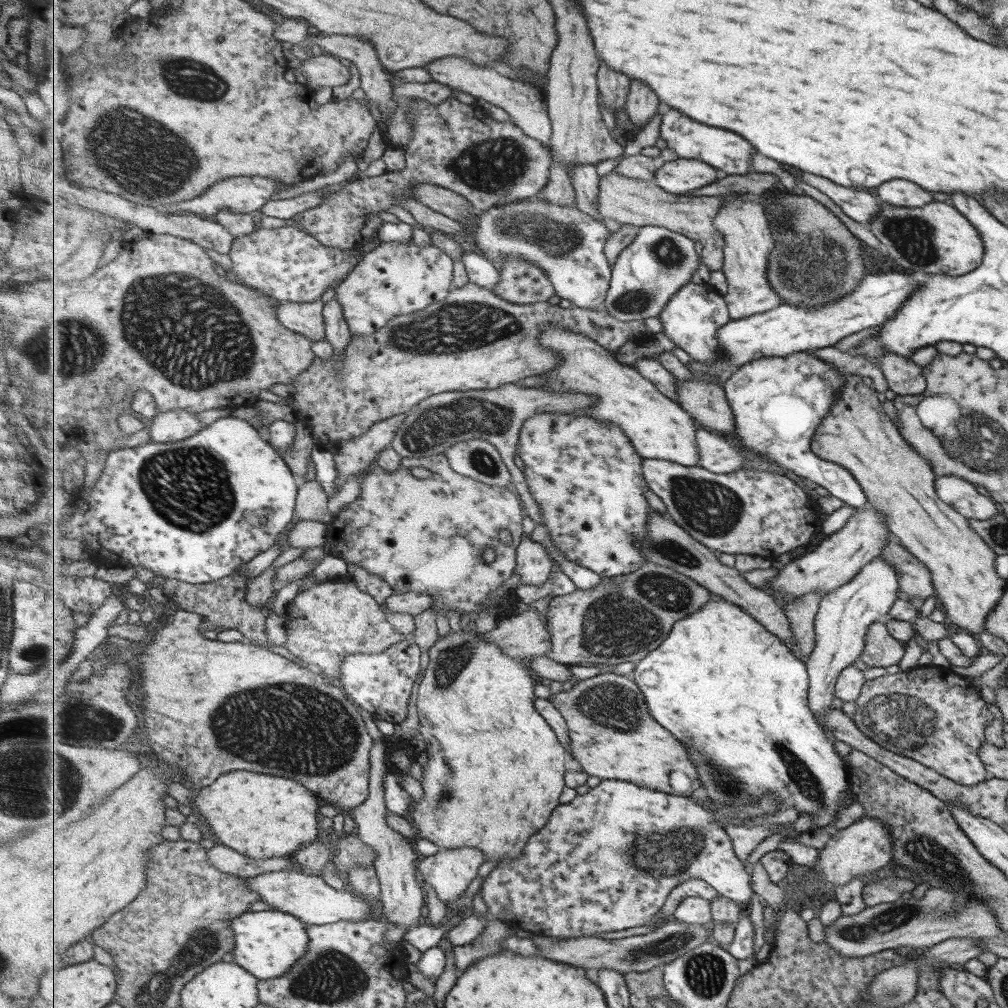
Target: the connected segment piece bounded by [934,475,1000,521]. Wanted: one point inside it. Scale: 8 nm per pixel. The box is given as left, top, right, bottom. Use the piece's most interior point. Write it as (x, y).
(961, 496)

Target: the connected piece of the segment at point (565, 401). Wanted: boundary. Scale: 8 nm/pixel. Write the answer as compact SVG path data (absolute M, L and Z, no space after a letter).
M509 383L502 387L474 391L449 391L441 394L434 394L429 399L422 400L406 413L405 422L399 427L396 437L391 446L404 458L427 458L447 452L458 442L473 439L483 439L496 446L503 457L505 465L508 466L519 500L523 500L523 508L527 508L527 516L537 526L544 523L543 509L529 492L529 484L525 480L525 474L518 464L515 464L518 454L520 434L527 418L531 418L542 412L586 412L593 405L596 405L596 398L592 394L583 394L576 390L552 390L548 387L529 387L519 383Z

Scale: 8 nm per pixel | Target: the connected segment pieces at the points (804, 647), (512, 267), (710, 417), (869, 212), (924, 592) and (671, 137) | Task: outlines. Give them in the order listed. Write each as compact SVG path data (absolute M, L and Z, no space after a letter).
M811 593L801 600L791 601L785 609L796 640L798 655L807 661L814 647L814 618L819 602L825 593Z
M503 259L497 263L501 280L493 289L499 296L515 304L545 302L556 294L546 270L523 259Z
M676 380L678 402L702 428L714 432L730 431L736 427L733 409L729 404L723 384L692 380Z
M801 171L799 172L799 177L803 182L806 182L830 198L841 208L841 212L845 216L855 220L855 222L860 222L864 226L878 212L878 203L874 194L853 190L851 186L849 188L839 186L839 184L835 184L823 177L815 176L815 174L810 172Z
M891 539L879 555L897 573L898 590L904 598L922 602L934 596L929 571L906 548Z
M665 108L659 138L665 140L667 148L672 148L681 157L707 162L723 174L749 174L753 171L754 154L758 152L751 141L743 138L743 136L739 136L731 130L716 128L689 119L689 116L681 110L674 108Z

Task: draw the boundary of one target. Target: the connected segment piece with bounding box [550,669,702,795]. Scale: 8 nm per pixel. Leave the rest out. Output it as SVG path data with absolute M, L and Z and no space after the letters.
M605 669L594 677L580 681L567 691L550 695L550 699L566 718L571 736L570 752L576 760L581 762L581 766L587 774L597 776L603 781L631 781L650 789L681 795L687 793L678 792L673 788L671 774L683 772L691 780L690 791L701 788L702 782L700 774L697 774L698 768L695 768L693 762L689 760L685 746L679 740L675 740L675 736L669 730L665 730L653 716L647 716L651 712L649 712L643 696L643 691L633 677L617 675Z

